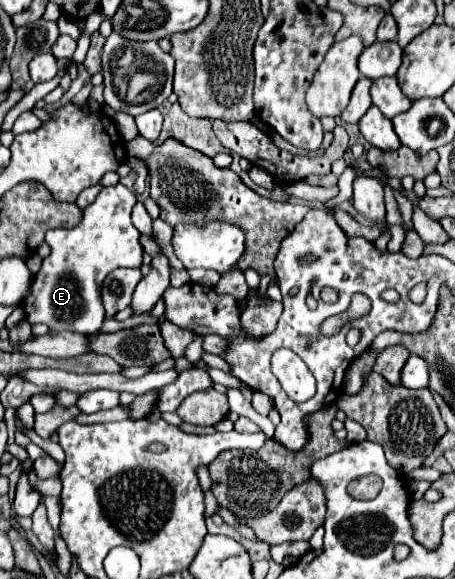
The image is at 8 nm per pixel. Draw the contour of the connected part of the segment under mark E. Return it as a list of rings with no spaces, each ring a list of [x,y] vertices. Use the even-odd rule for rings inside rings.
[[[122,183],[114,187],[104,187],[96,201],[84,209],[84,219],[80,225],[72,229],[50,229],[46,233],[46,243],[50,245],[50,255],[44,257],[40,271],[34,275],[32,287],[28,295],[24,297],[24,313],[26,321],[30,325],[44,323],[50,327],[50,331],[76,331],[84,335],[94,335],[100,333],[102,323],[104,323],[104,311],[102,311],[102,301],[100,301],[100,287],[104,277],[118,269],[118,267],[140,267],[142,265],[142,255],[144,249],[140,245],[140,231],[134,227],[130,213],[136,203],[136,195],[124,187]]]

